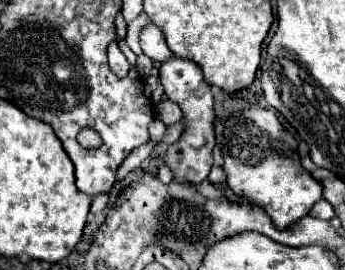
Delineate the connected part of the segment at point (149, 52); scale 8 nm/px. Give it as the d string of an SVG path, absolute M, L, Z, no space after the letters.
M152 22L140 30L140 46L146 56L150 56L152 60L158 60L158 62L172 56L172 52L166 46L162 30L156 28Z

